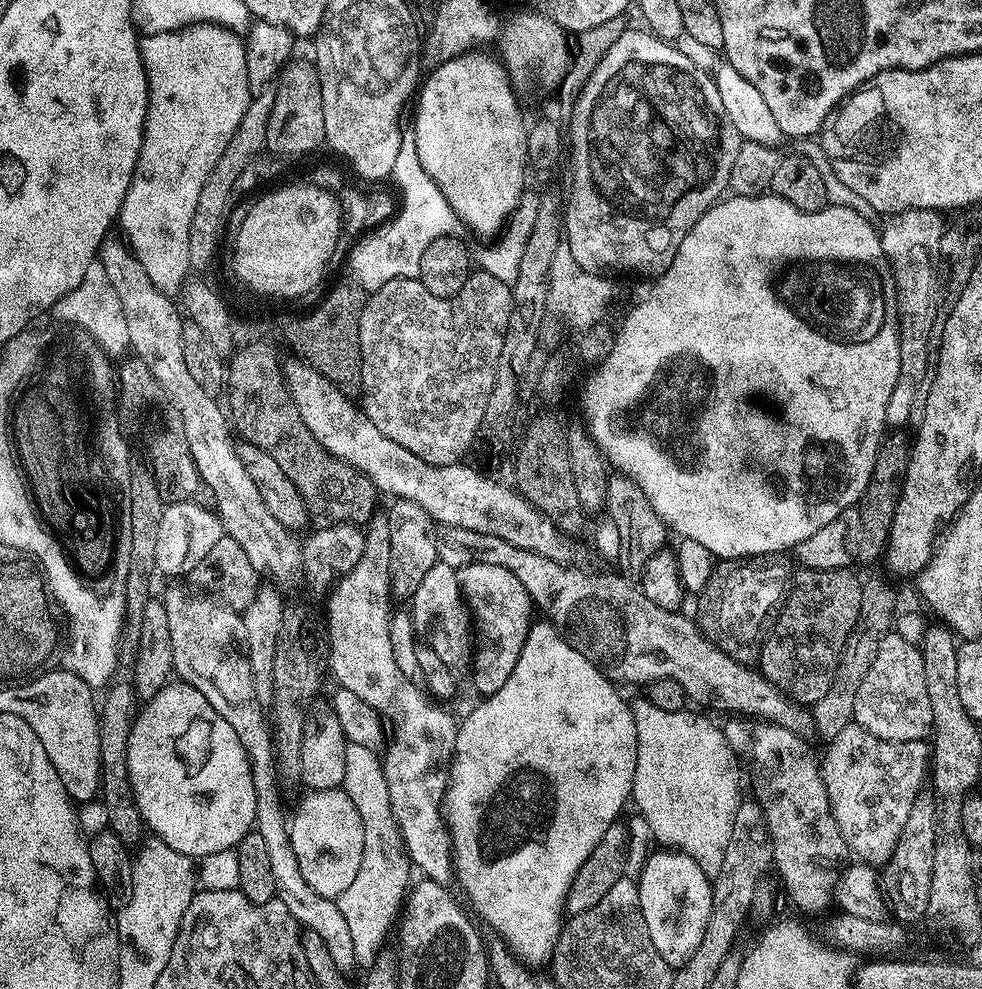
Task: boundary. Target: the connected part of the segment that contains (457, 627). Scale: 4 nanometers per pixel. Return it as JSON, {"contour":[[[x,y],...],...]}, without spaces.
{"contour":[[[437,562],[430,566],[426,578],[418,585],[418,590],[410,597],[410,611],[412,625],[416,627],[417,637],[450,666],[450,670],[457,674],[463,673],[472,662],[474,651],[474,625],[470,619],[468,605],[464,603],[464,595],[458,586],[456,569],[449,564]]]}

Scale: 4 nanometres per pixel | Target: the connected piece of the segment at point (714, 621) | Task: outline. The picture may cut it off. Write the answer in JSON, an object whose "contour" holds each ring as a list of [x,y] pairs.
{"contour":[[[769,554],[738,560],[720,560],[712,569],[710,582],[706,582],[704,589],[698,593],[697,600],[700,601],[696,604],[695,615],[698,617],[700,631],[708,639],[717,641],[723,652],[739,663],[751,665],[759,661],[764,637],[776,623],[776,617],[781,615],[784,598],[788,595],[790,587],[790,577],[794,571],[793,565],[788,565],[788,558],[784,554]]]}

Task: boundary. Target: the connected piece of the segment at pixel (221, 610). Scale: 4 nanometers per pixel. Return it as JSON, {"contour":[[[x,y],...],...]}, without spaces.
{"contour":[[[184,582],[169,584],[172,585],[162,593],[162,599],[166,606],[166,622],[170,622],[170,646],[174,646],[172,666],[175,675],[183,683],[194,686],[194,690],[199,690],[206,702],[210,702],[210,706],[214,706],[214,710],[218,710],[218,714],[222,714],[222,718],[234,726],[234,734],[238,734],[238,742],[242,742],[246,750],[252,764],[256,794],[254,831],[266,838],[270,867],[276,883],[276,899],[287,906],[290,914],[294,914],[301,929],[322,937],[330,958],[339,969],[348,970],[348,967],[356,964],[356,959],[346,918],[342,918],[342,910],[338,910],[335,900],[322,898],[314,894],[310,886],[306,886],[306,880],[298,870],[298,860],[294,858],[294,846],[288,833],[290,826],[286,821],[286,812],[284,816],[280,806],[280,790],[276,786],[278,767],[274,738],[266,721],[265,709],[261,708],[254,694],[254,674],[250,674],[243,615],[237,609],[229,608],[215,595],[207,596],[196,588],[187,588]]]}

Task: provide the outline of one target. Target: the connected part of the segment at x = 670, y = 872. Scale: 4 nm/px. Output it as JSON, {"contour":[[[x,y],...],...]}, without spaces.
{"contour":[[[675,850],[653,851],[640,872],[638,898],[642,906],[642,918],[646,918],[646,930],[650,930],[650,942],[654,942],[658,954],[662,954],[662,958],[666,958],[666,962],[674,970],[683,968],[690,954],[694,954],[694,950],[702,943],[702,934],[709,921],[712,883],[709,873],[704,872],[702,866],[694,862],[694,858]]]}

